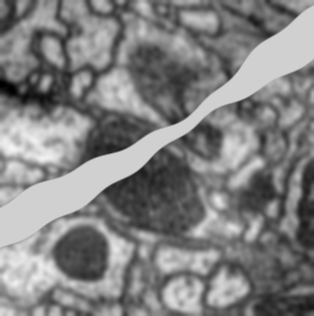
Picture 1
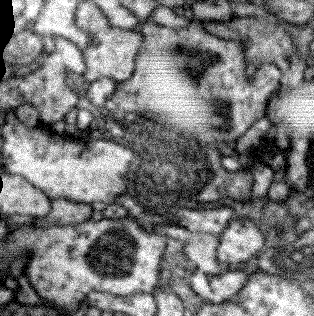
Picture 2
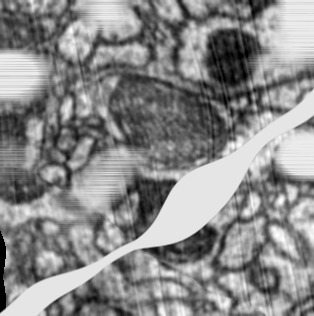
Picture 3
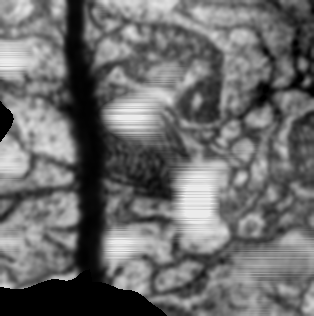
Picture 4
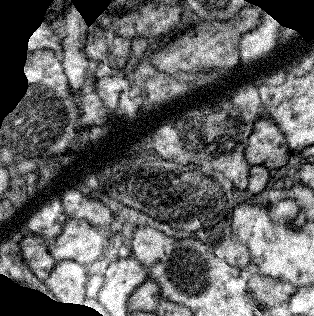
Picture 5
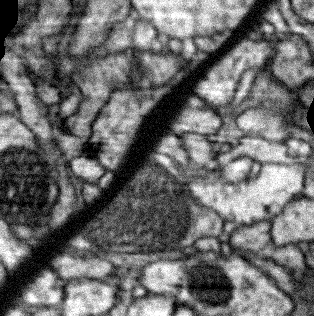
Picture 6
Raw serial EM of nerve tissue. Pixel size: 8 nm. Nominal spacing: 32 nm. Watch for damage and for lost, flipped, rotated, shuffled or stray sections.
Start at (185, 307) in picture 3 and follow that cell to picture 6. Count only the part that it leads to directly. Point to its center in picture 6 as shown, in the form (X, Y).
(143, 33)

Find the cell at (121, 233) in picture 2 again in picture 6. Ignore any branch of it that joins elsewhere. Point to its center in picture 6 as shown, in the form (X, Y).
(214, 286)

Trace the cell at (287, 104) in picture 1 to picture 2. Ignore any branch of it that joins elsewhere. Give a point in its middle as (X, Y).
(267, 43)

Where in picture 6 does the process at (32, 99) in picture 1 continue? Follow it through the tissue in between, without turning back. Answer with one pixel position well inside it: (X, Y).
(247, 202)

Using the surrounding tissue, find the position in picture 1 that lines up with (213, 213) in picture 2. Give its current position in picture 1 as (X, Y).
(202, 254)

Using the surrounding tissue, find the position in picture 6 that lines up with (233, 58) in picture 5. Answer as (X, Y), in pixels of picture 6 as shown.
(125, 7)

